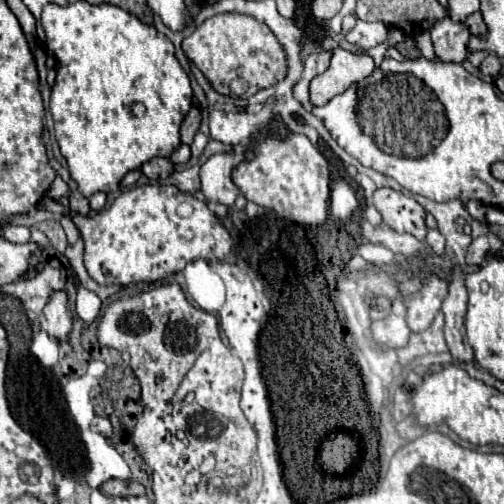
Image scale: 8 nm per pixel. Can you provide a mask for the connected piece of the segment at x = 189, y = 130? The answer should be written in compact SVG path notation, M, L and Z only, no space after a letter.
M194 106L194 108L190 108L190 112L186 114L186 118L184 118L184 122L182 122L182 142L184 144L192 144L192 140L194 140L194 134L198 132L198 128L200 128L200 122L202 122L202 112Z

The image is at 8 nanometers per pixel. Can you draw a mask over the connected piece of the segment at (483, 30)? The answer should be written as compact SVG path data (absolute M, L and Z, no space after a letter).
M480 12L470 14L464 24L468 26L470 34L474 34L474 36L486 36L488 34L488 26L486 26L486 22L484 22L484 18L482 18Z

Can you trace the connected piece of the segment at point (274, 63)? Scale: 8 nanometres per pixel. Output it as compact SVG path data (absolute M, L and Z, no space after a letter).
M226 12L226 14L216 14L216 16L208 18L188 38L184 38L182 48L184 48L186 56L210 80L212 88L220 94L230 94L228 84L236 76L248 82L250 88L244 96L250 96L262 88L274 86L276 82L284 80L288 74L284 46L278 42L274 32L264 22L260 22L248 14Z

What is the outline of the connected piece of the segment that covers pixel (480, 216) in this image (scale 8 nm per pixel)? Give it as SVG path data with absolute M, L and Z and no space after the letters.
M466 202L466 210L470 212L470 216L472 218L476 218L476 220L480 220L482 224L486 224L486 204L482 204L482 202Z

